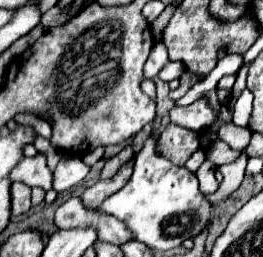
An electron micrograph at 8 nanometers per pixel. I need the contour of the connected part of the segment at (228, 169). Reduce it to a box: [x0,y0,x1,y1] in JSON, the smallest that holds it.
[205,152,246,204]

